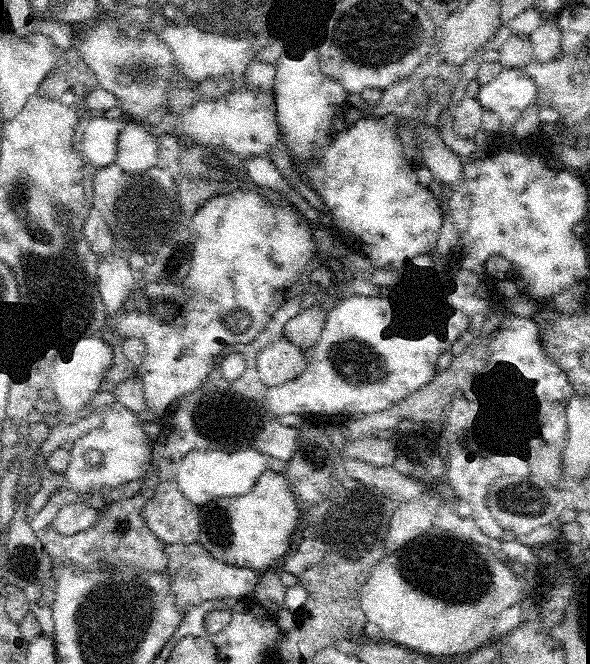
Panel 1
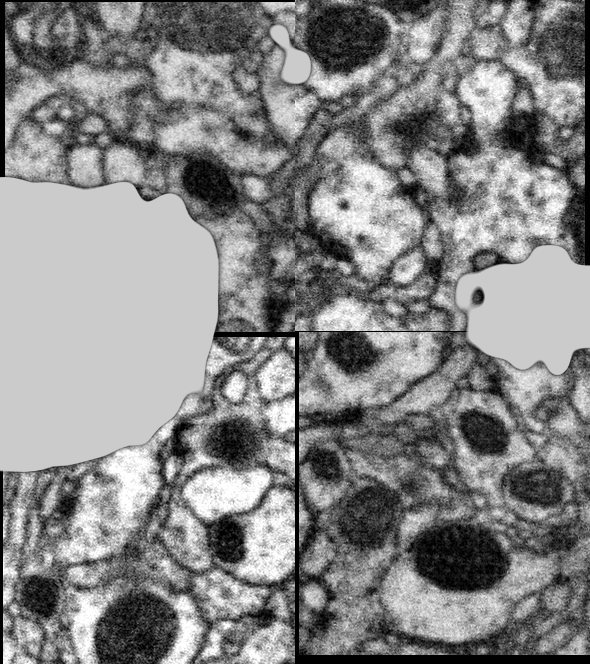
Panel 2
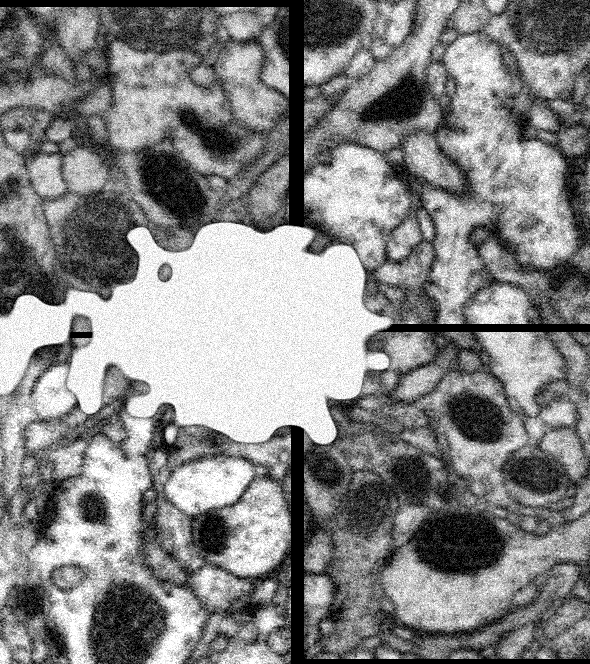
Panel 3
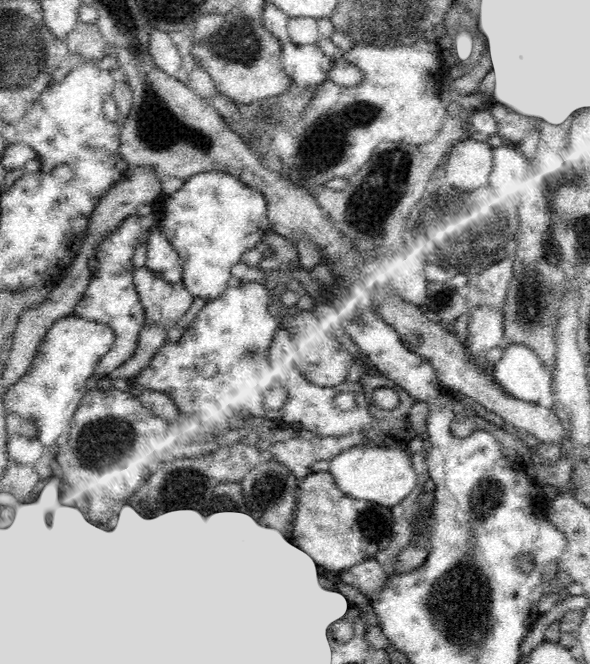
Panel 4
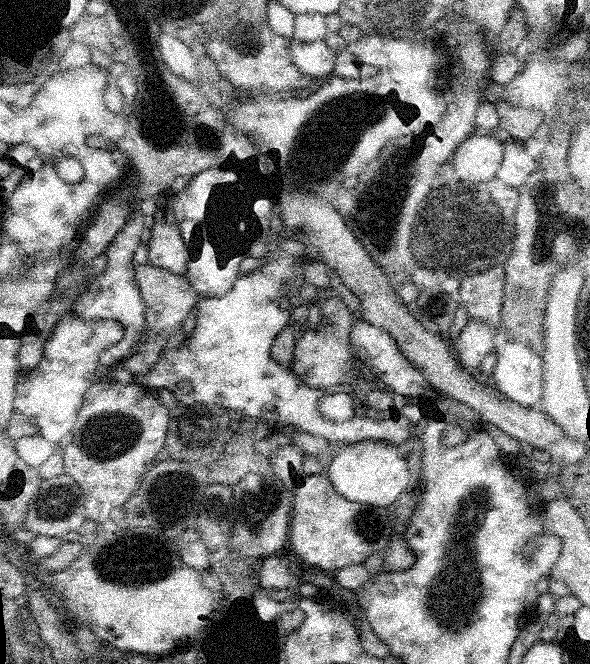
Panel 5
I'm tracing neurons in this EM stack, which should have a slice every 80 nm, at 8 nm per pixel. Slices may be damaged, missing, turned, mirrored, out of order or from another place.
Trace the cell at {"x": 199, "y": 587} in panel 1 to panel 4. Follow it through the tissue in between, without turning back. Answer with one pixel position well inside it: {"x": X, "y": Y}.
{"x": 368, "y": 576}

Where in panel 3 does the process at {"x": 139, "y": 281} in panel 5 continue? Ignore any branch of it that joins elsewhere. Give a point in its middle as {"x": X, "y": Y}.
{"x": 413, "y": 271}

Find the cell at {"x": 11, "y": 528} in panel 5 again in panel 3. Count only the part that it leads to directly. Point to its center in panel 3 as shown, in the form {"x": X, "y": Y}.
{"x": 560, "y": 443}

